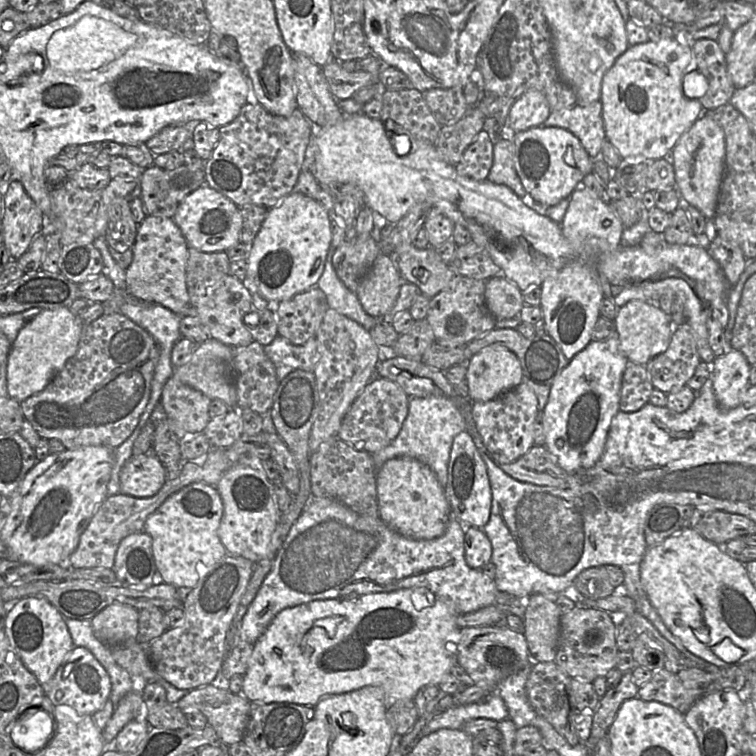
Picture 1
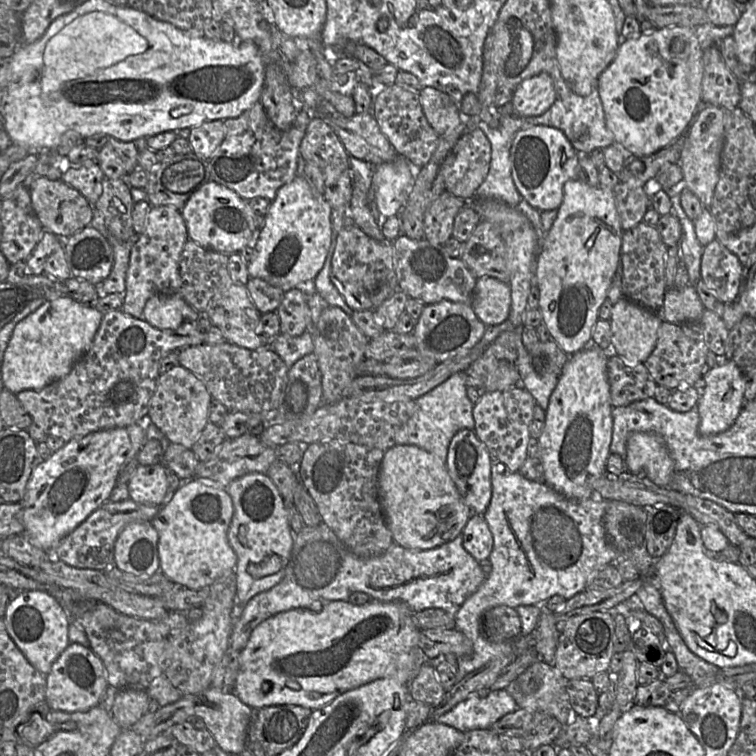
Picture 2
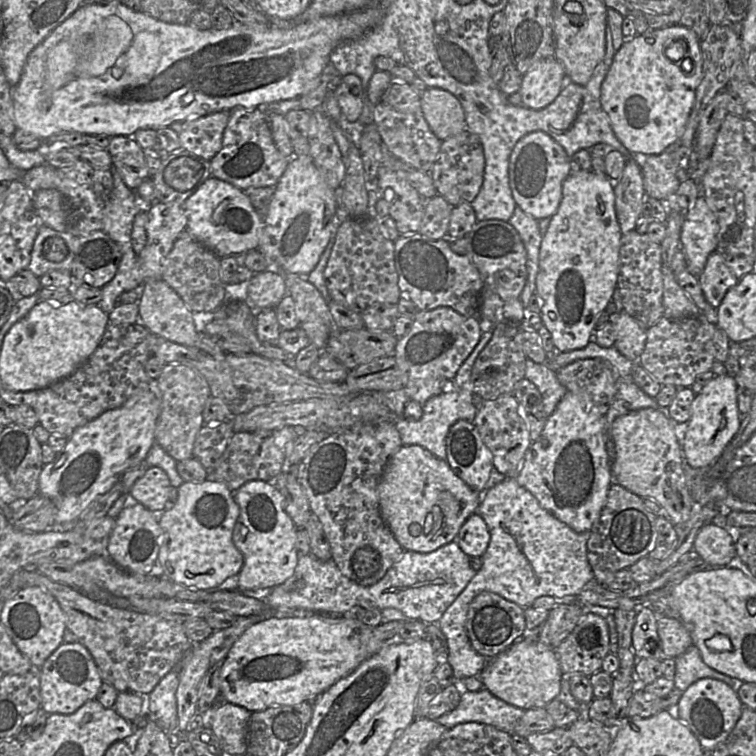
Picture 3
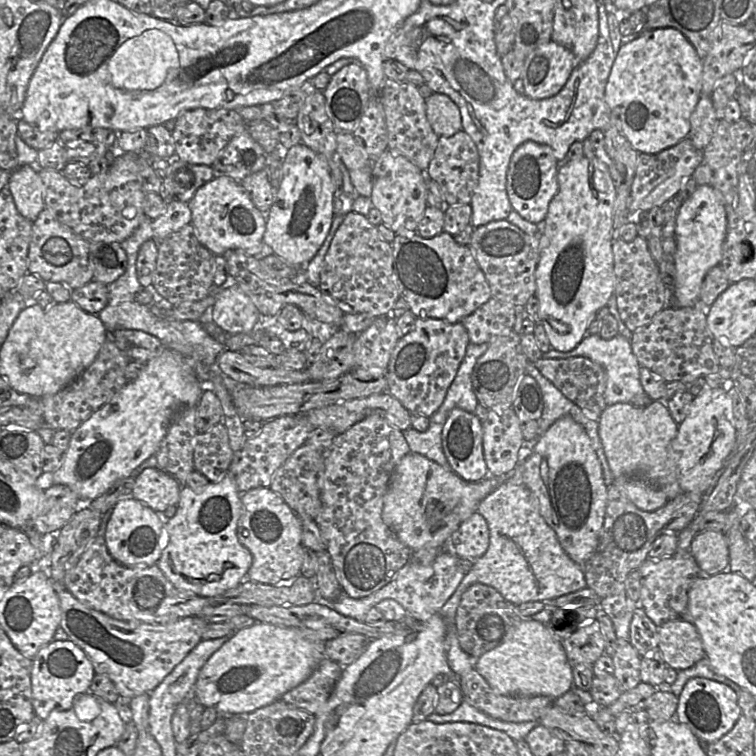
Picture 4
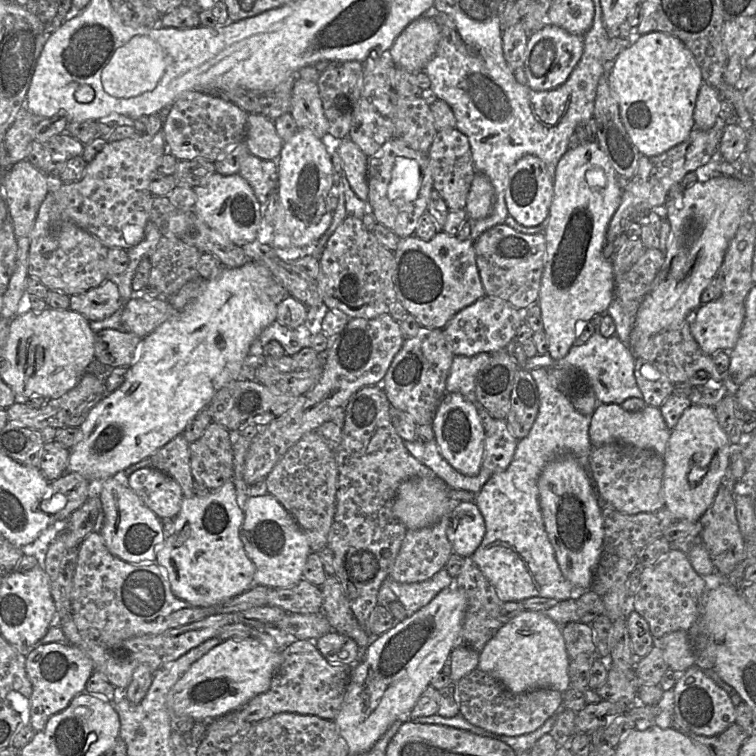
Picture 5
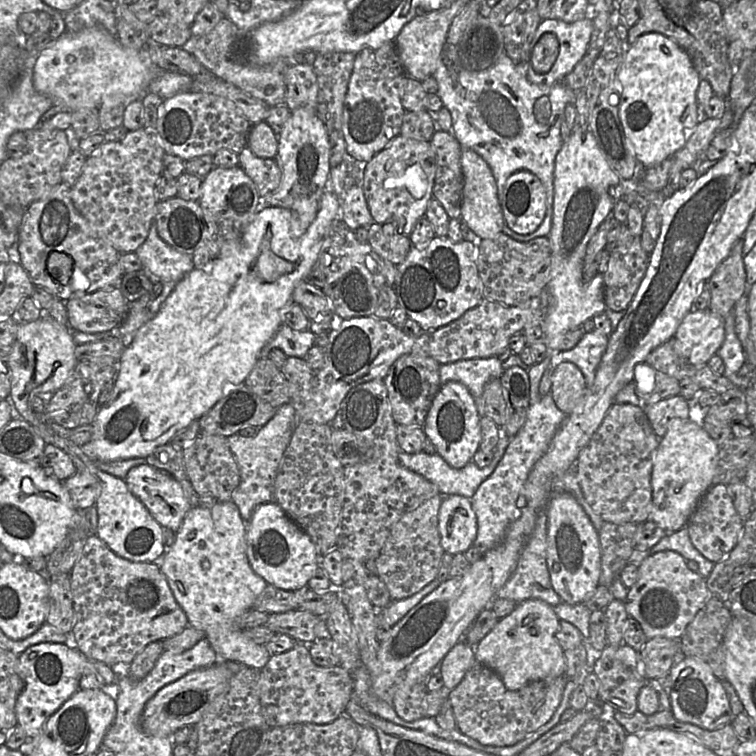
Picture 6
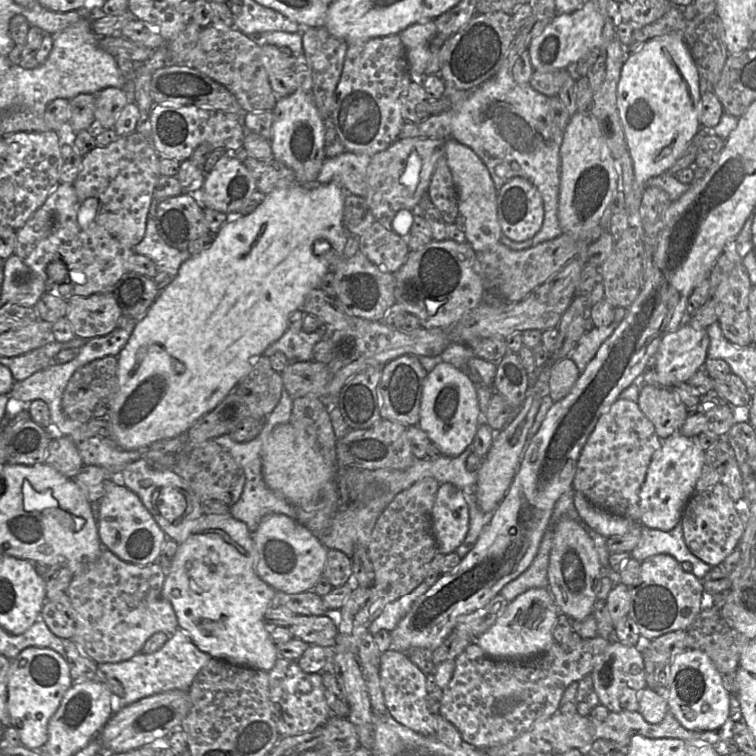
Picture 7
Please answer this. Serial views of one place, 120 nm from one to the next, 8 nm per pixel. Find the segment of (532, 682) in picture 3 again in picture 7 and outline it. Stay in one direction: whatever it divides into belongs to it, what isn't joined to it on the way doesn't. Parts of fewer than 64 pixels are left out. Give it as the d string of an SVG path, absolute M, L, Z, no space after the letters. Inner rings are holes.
M531 588L510 601L496 623L473 642L495 659L520 660L539 655L555 642L552 629L559 612L549 588Z

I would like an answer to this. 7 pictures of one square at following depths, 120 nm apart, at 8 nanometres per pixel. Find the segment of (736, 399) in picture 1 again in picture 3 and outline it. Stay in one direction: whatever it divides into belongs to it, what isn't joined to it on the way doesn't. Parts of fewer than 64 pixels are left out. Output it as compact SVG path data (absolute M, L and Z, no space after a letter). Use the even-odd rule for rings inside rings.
M728 374L715 375L695 396L681 443L683 459L692 468L703 468L714 463L738 432L742 415L738 409L737 388L735 380Z

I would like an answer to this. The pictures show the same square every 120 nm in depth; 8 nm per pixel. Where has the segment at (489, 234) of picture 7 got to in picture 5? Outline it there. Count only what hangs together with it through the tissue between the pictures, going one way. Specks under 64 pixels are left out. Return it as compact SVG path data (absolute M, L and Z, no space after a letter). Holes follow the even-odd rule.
M476 172L468 193L465 211L469 220L483 219L489 216L494 204L494 188L489 178Z

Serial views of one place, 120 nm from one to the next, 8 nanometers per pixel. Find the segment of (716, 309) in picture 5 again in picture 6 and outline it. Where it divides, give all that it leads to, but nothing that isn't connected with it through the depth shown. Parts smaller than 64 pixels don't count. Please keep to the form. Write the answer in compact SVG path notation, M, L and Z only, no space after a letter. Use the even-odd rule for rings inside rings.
M709 309L692 310L674 336L674 351L692 365L705 365L725 339L724 318Z

